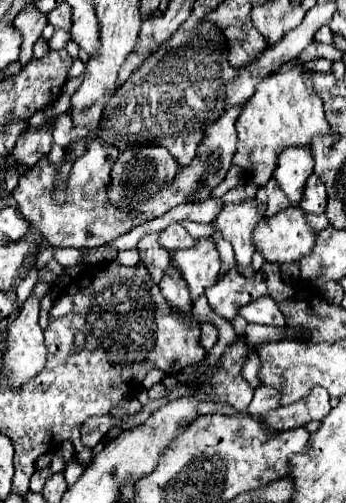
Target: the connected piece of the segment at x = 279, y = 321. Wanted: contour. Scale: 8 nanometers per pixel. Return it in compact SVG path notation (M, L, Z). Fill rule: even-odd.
M260 297L258 301L248 303L246 307L240 309L240 315L244 315L244 319L248 323L262 323L262 325L272 325L272 327L284 327L284 315L280 313L276 301L272 301L272 297Z

